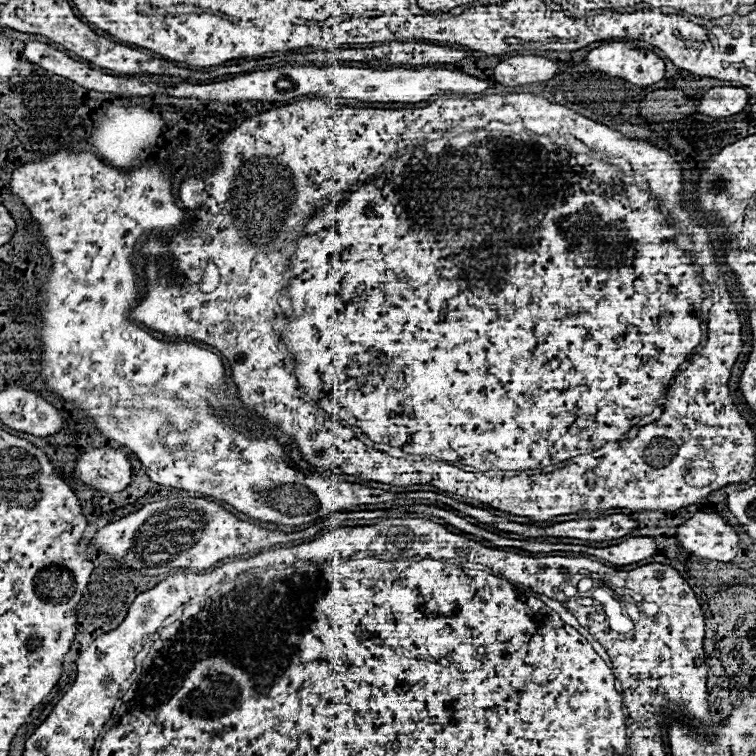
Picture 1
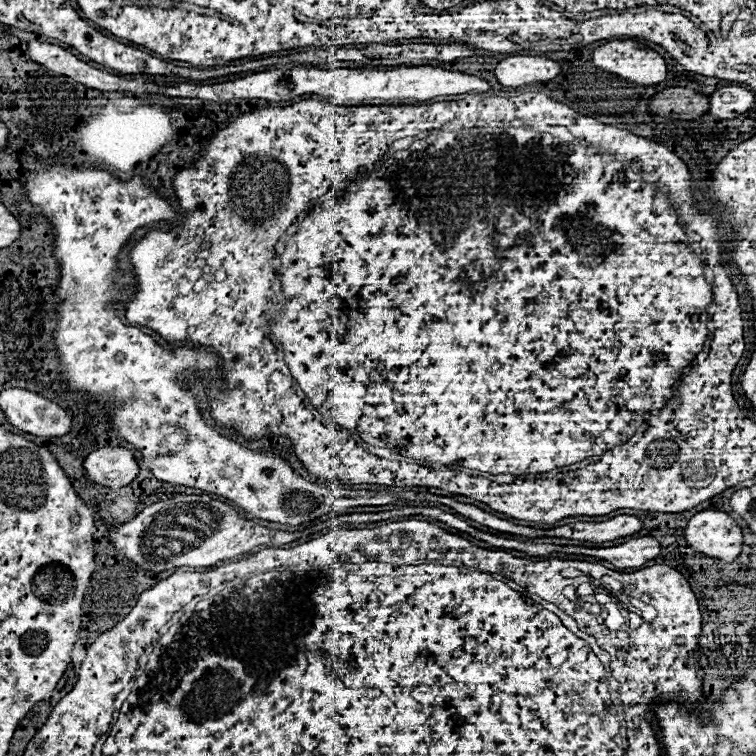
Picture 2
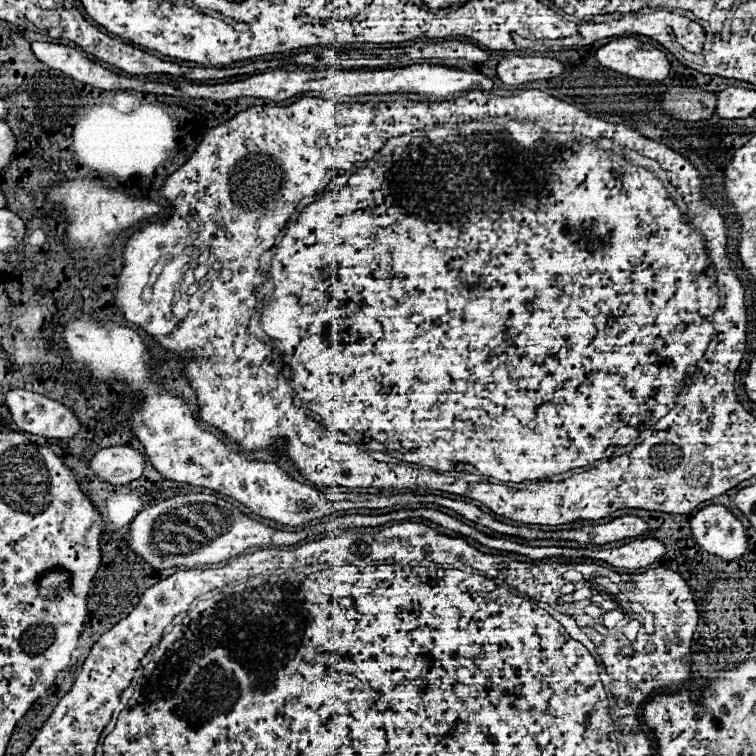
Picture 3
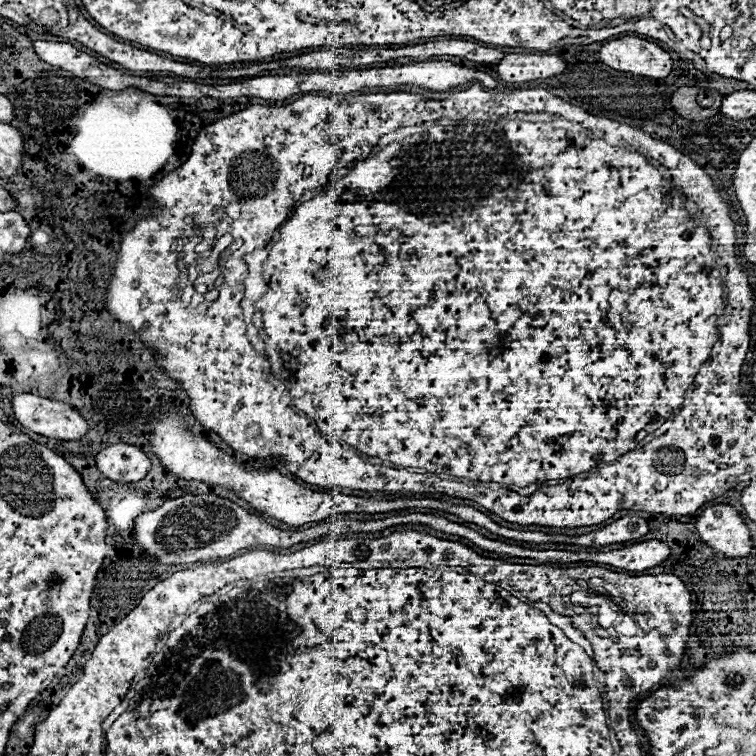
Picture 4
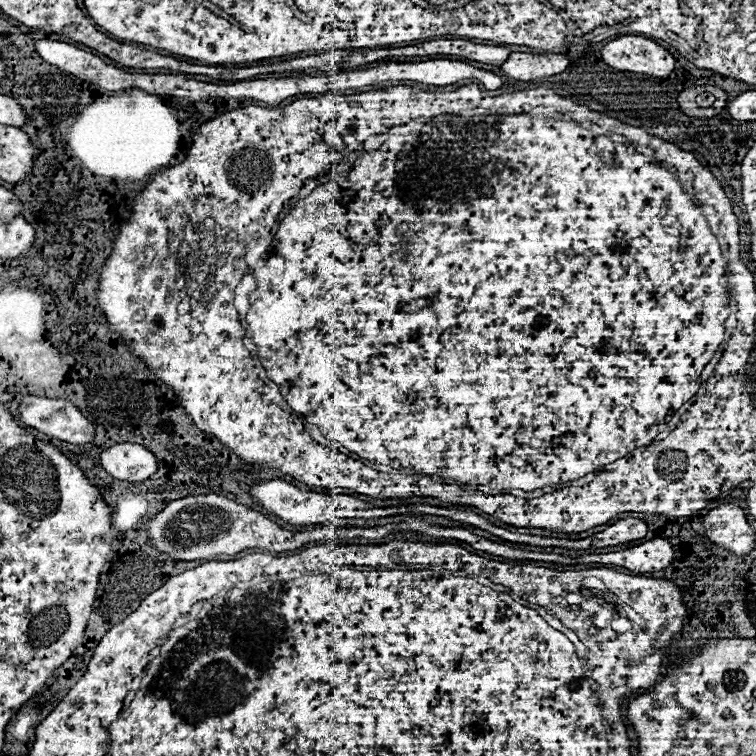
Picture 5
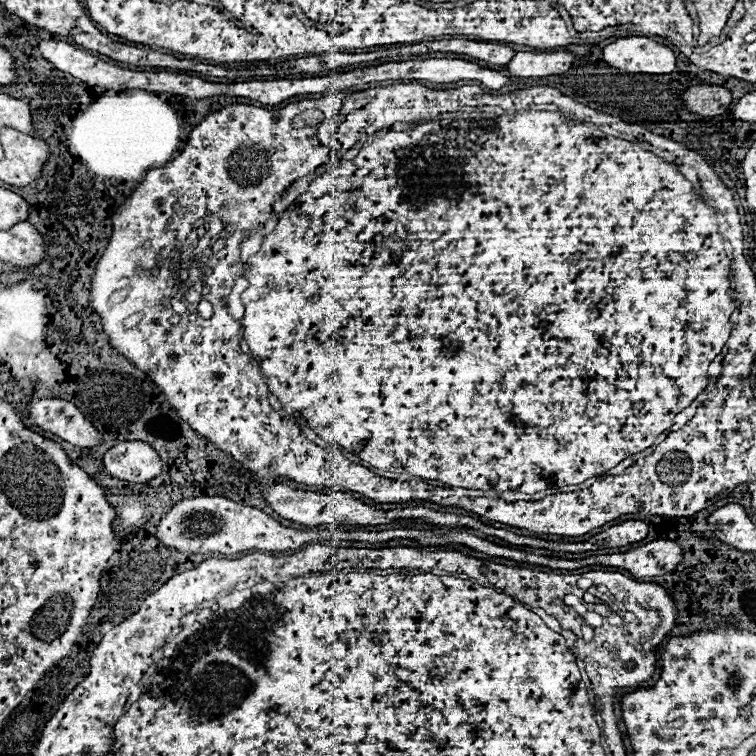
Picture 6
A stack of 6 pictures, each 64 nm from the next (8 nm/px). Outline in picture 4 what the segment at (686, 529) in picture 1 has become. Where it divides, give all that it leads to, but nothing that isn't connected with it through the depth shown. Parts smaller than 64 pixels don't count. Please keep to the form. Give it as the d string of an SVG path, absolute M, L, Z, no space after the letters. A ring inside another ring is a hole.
M728 504L706 508L696 518L696 528L702 542L728 558L742 558L750 554L750 530L746 528L740 512Z

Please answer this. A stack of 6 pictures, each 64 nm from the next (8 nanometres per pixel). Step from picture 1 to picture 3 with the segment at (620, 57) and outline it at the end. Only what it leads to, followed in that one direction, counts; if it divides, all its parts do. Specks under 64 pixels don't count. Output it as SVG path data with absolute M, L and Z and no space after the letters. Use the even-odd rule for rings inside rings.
M620 38L604 44L596 58L602 66L642 80L664 80L670 72L670 60L654 46L644 46L634 38Z

